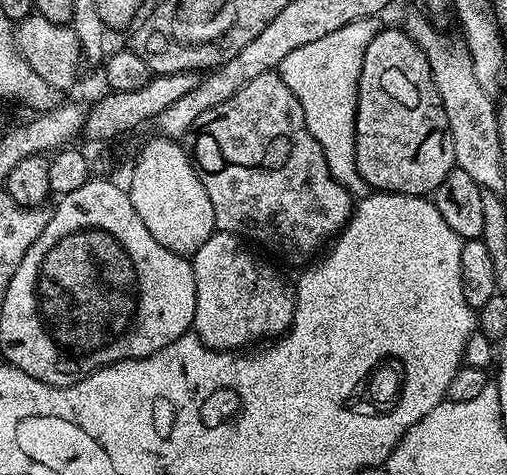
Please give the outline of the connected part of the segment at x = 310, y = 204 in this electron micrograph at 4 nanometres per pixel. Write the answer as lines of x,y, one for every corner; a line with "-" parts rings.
271,71
256,75
256,79
247,81
244,88
232,95
232,99
204,111
204,115
200,115
200,119
196,119
189,141
191,145
189,148
192,150
192,164
198,170
200,183
204,183
204,191
208,191
208,199
212,199
214,227
217,232
233,233
247,242
255,241
255,243
250,242
255,246
267,245
268,248
279,249
282,253
299,253
302,257
311,256
310,258
313,258
331,238
341,233
342,228
345,227
346,220
352,212
352,195
328,171
328,163
324,159
324,151
320,151
320,143
316,143
314,136
306,130
304,107
300,107
300,99
296,99
296,95
292,95
288,83
284,83
284,79
277,72

